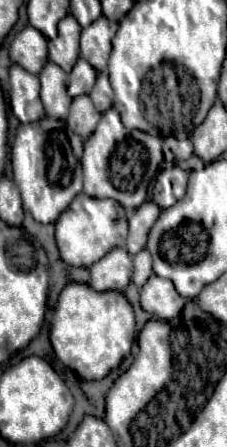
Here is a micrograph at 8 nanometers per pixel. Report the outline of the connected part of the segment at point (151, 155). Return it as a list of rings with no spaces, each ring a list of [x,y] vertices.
[[[109,108],[95,134],[85,140],[85,152],[81,158],[83,166],[83,192],[93,198],[117,200],[125,210],[133,210],[147,196],[147,186],[153,180],[159,164],[163,162],[161,138],[141,130],[129,130],[123,126],[121,116],[115,108]]]

